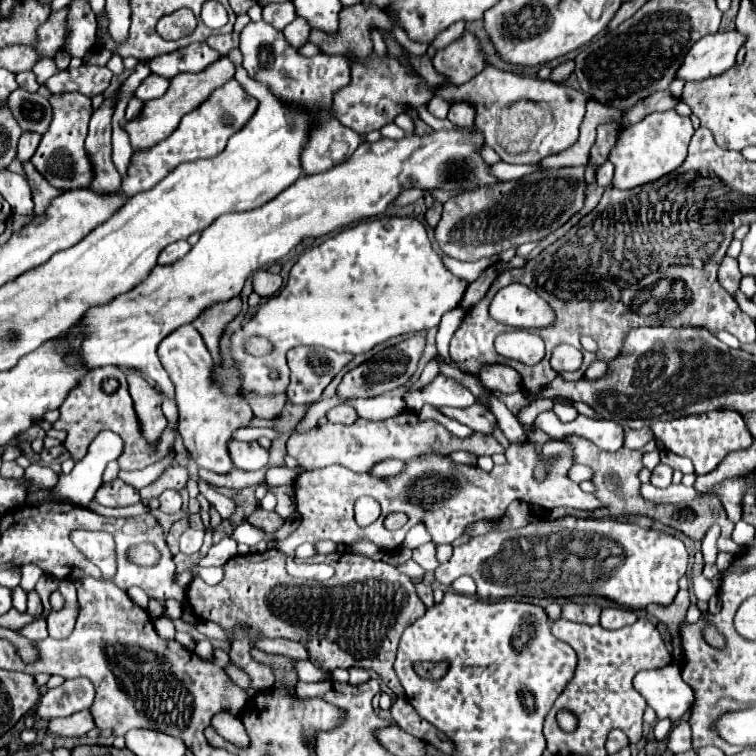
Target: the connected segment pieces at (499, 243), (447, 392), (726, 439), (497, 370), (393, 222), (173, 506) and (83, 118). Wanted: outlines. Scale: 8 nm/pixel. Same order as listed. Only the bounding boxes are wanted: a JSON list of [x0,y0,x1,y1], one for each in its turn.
[[435,168,585,262],[405,374,475,412],[651,410,753,474],[479,366,521,394],[231,216,467,396],[159,490,181,514],[31,92,93,190]]

